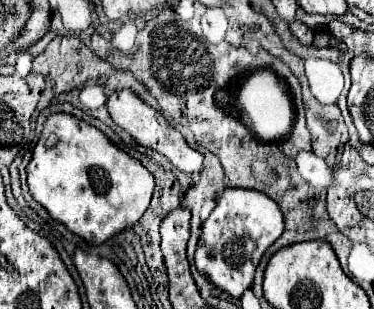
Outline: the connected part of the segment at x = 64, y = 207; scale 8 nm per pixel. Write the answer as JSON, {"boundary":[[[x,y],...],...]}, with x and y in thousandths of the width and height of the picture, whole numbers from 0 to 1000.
{"boundary":[[[182,366],[123,385],[70,553],[86,638],[235,793],[278,786],[358,728],[412,618],[412,566],[374,521],[316,482],[262,411]]]}

